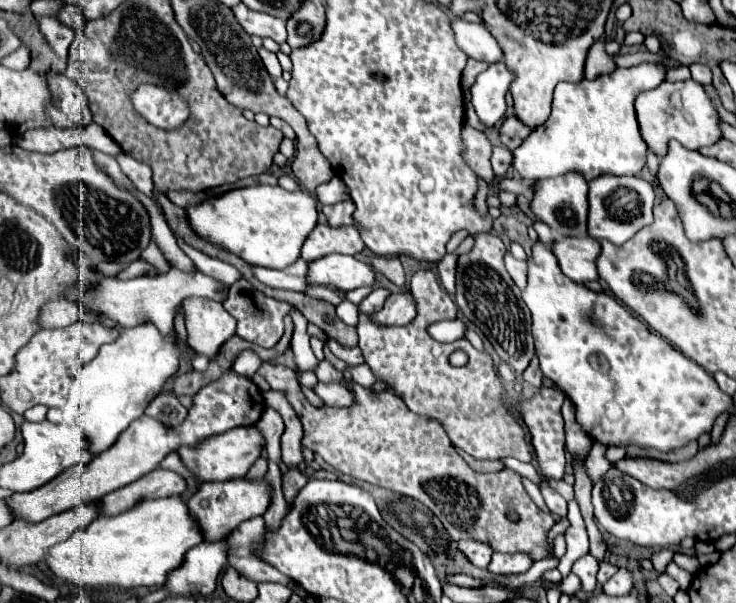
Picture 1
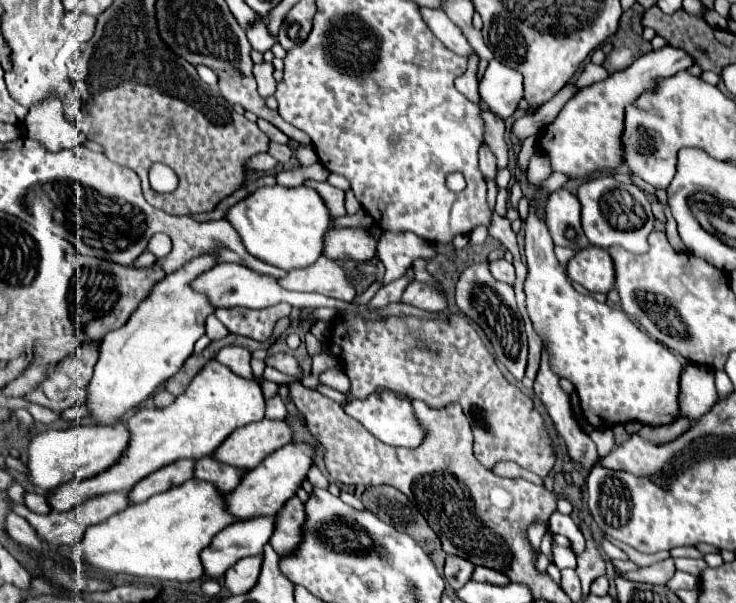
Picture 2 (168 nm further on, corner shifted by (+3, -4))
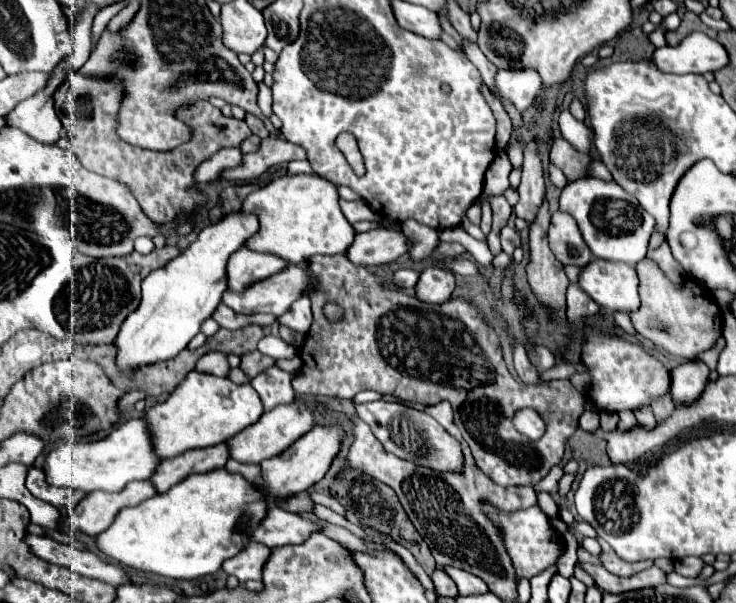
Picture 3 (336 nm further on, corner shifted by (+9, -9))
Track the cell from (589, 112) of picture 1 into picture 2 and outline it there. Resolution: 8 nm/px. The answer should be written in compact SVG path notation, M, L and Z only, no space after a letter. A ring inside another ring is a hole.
M662 47L658 51L650 51L636 59L626 71L610 75L606 81L600 81L584 91L578 91L564 107L554 125L544 129L544 137L540 137L540 149L550 155L552 169L566 173L570 177L586 177L596 171L614 171L622 165L622 127L624 127L624 107L644 91L654 89L656 77L670 77L682 69L694 65L694 59L676 47Z

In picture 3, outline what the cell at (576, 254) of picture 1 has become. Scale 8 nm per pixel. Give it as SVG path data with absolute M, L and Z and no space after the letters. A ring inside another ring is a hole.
M594 258L582 268L578 286L608 310L630 312L640 306L636 270L622 262Z

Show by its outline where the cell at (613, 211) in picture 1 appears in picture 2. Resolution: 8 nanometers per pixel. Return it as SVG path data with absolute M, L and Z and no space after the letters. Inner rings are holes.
M602 175L584 181L578 187L576 197L582 205L582 229L592 245L602 249L620 245L630 253L648 251L648 235L654 231L654 215L650 201L638 187L620 183L612 175Z

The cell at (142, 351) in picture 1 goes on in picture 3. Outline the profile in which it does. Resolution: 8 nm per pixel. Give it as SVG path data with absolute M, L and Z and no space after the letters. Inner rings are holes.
M232 212L220 222L206 226L198 234L198 240L182 254L142 280L140 306L124 320L114 340L116 366L120 372L134 372L142 366L170 360L188 346L188 342L200 332L202 322L212 318L222 300L226 290L226 262L230 254L242 248L246 238L256 230L258 220L252 214Z

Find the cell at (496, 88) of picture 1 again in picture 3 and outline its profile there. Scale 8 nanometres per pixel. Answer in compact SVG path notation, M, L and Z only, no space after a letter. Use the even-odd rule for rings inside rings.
M498 70L494 76L494 96L510 102L516 110L526 110L540 92L540 78L534 70Z

